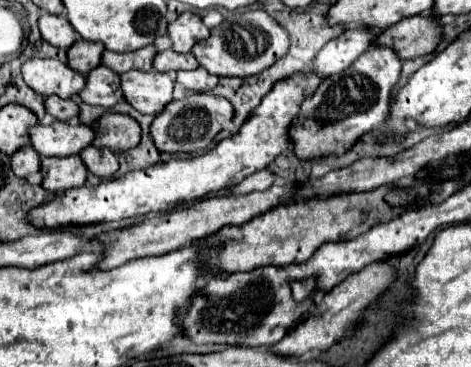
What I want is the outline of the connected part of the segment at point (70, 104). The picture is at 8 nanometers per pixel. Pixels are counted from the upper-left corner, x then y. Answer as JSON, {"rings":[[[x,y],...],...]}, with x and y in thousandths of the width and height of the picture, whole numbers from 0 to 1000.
{"rings":[[[110,259],[110,264],[98,264],[98,302],[127,330],[157,330],[170,308],[170,292],[157,270],[127,270]]]}

